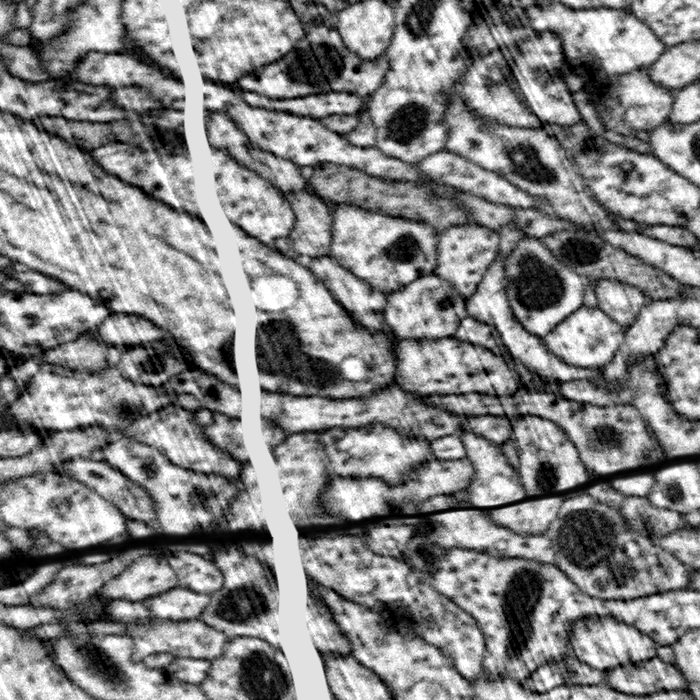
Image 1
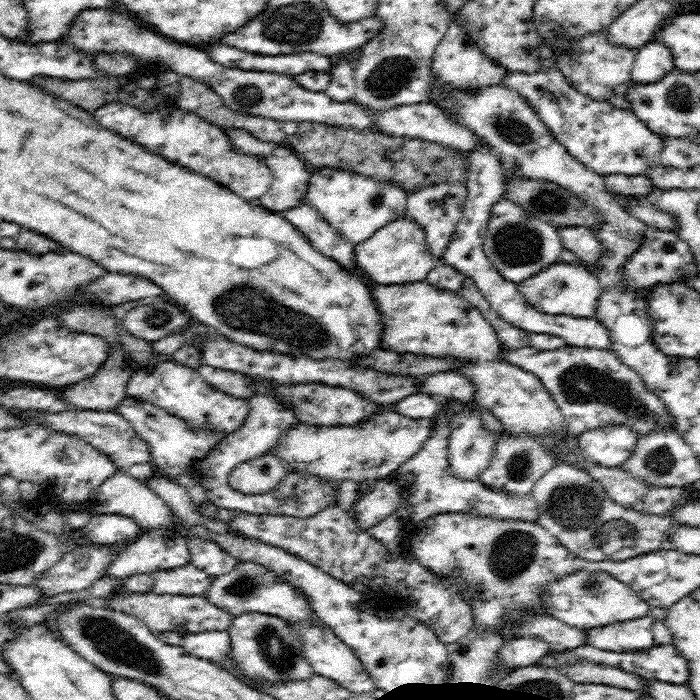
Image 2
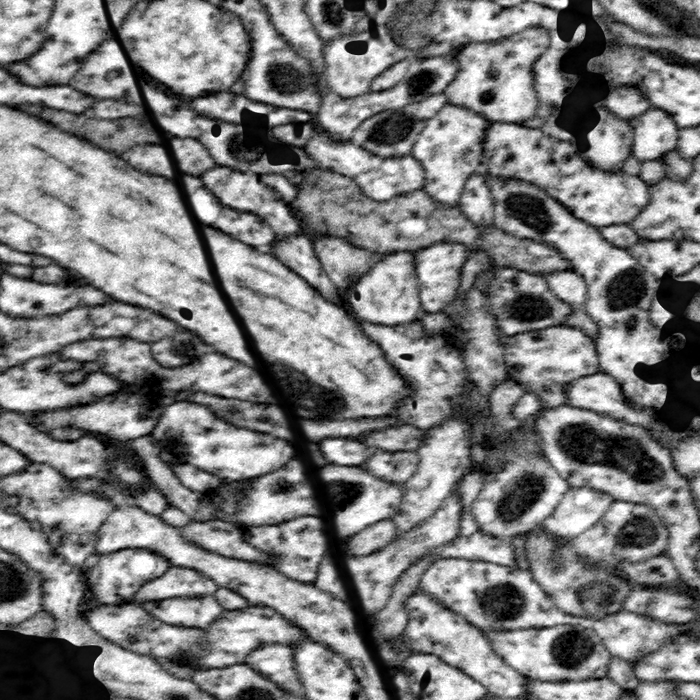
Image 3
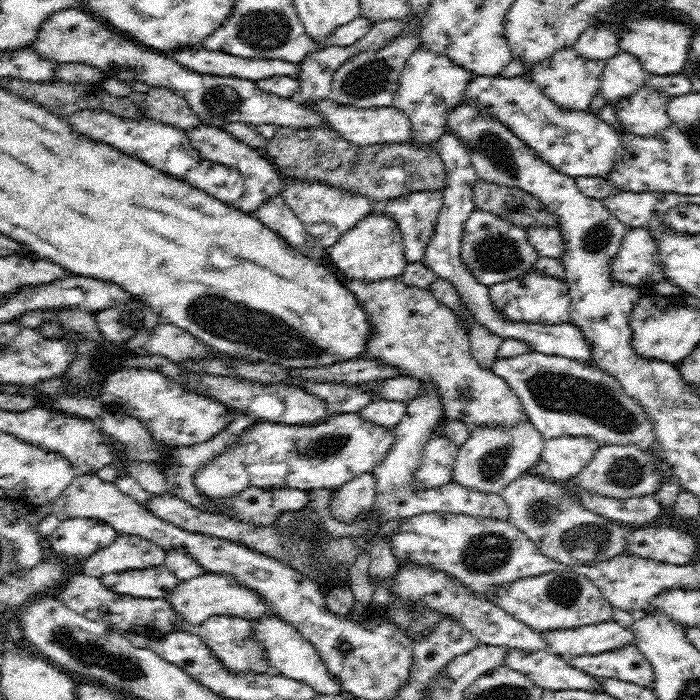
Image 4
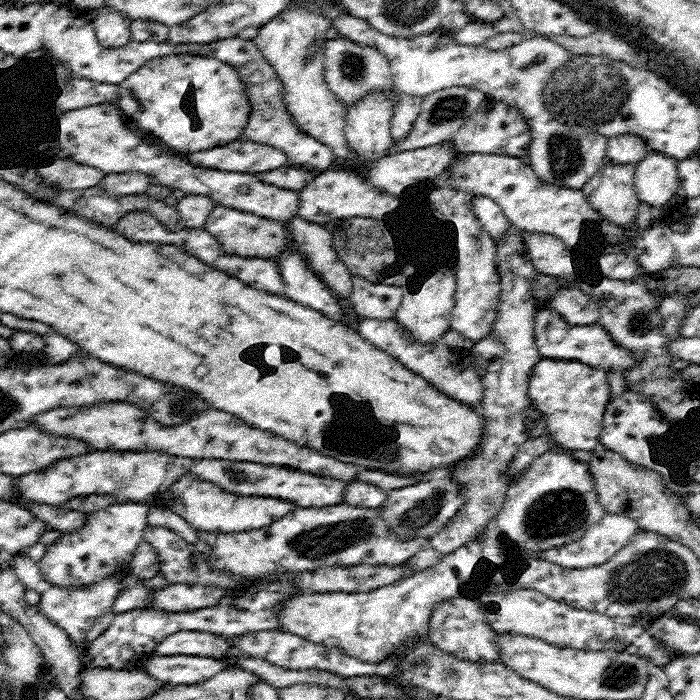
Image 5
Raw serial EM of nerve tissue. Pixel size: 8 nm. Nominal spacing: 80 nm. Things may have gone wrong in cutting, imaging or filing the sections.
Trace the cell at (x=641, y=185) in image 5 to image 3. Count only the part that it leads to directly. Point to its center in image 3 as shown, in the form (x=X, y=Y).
(x=656, y=136)

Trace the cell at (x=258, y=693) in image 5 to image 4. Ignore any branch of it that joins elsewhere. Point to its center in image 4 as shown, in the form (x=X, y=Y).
(x=231, y=640)

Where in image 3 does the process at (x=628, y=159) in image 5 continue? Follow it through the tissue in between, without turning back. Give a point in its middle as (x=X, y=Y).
(x=625, y=101)

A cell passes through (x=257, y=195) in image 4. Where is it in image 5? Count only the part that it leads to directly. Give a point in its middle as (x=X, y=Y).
(x=244, y=233)

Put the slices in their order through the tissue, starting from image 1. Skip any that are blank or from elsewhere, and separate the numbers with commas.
1, 2, 4, 3, 5

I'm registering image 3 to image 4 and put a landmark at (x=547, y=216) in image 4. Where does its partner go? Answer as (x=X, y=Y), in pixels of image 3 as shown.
(x=575, y=265)

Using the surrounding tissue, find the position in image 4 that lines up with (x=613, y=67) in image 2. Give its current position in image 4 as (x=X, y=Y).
(x=586, y=70)

